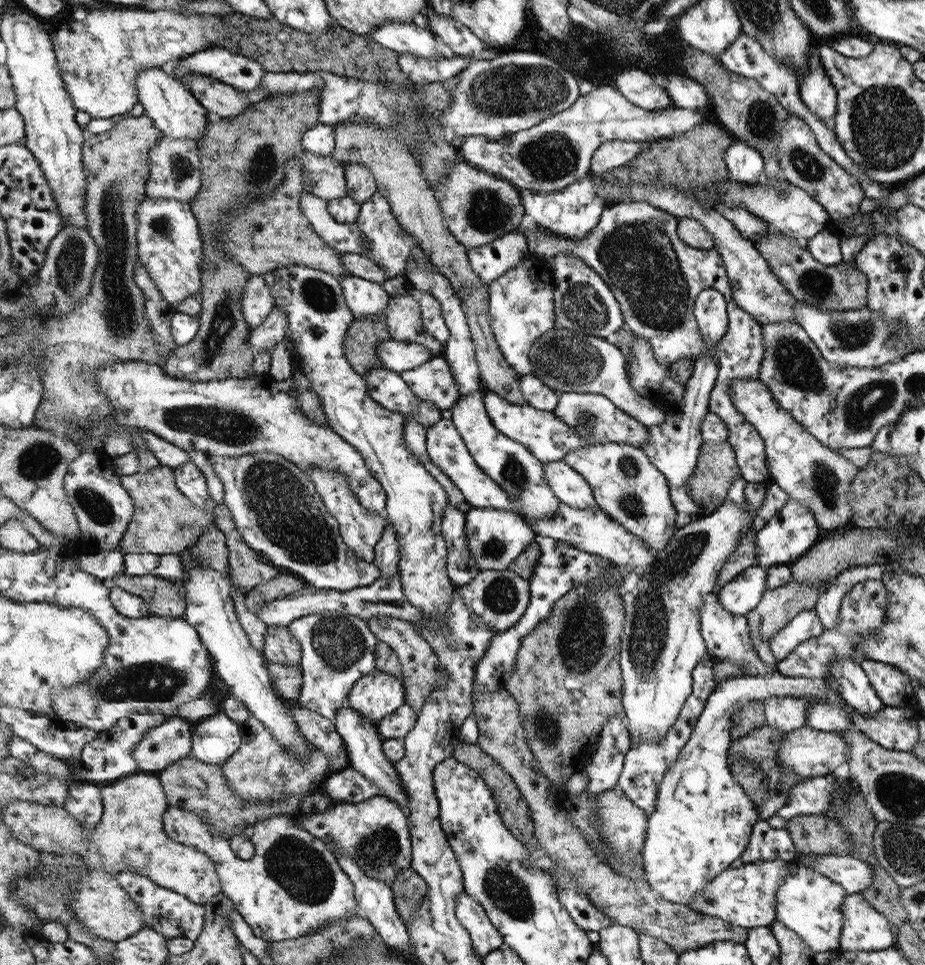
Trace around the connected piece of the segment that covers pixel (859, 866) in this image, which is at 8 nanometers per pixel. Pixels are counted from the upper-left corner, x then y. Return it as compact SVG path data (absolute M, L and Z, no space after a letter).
M812 854L812 856L810 868L842 885L847 894L861 893L874 883L873 869L867 861L844 854Z

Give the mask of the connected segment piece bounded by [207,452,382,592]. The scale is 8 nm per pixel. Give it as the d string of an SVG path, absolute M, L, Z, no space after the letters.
M255 452L232 458L208 455L207 459L223 484L223 503L231 509L243 539L256 552L260 552L266 562L290 570L292 575L302 579L313 589L347 592L368 586L382 576L379 566L374 562L348 562L350 552L343 540L339 521L331 515L311 477L300 466L273 452Z

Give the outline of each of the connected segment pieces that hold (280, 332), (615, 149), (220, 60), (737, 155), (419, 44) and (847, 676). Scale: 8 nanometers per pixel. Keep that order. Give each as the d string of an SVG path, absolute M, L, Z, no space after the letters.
M274 307L271 314L251 332L251 345L257 352L272 352L278 344L282 344L288 326L286 313L280 307Z
M608 140L595 153L590 172L592 176L601 176L608 170L628 165L638 154L648 147L647 142L626 142L622 140Z
M216 46L187 55L174 63L163 68L167 74L180 81L189 71L212 77L246 94L258 88L266 72L259 62Z
M734 141L725 155L728 179L744 185L756 185L766 170L764 158L744 141Z
M412 21L387 22L375 28L370 36L384 48L400 54L411 54L420 58L449 55L448 49L442 47L441 41L428 27L422 29Z
M849 659L836 660L828 665L826 678L834 678L839 686L839 694L847 706L855 708L858 714L869 716L885 707L860 663Z

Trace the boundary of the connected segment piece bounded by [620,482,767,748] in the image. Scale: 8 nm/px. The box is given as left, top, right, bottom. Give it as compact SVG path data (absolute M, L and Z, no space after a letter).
M767 482L746 483L743 505L726 498L712 514L700 516L685 527L677 528L668 546L656 552L657 561L653 569L644 574L644 578L640 577L632 592L623 596L626 623L624 624L620 671L622 671L623 678L622 703L632 748L638 745L640 739L648 743L664 739L668 735L668 729L676 723L684 703L691 695L694 687L692 672L707 655L707 646L704 643L702 625L700 625L700 609L704 604L704 596L718 590L717 580L720 569L737 550L745 532L751 528L756 509L760 508L764 502L766 486Z

